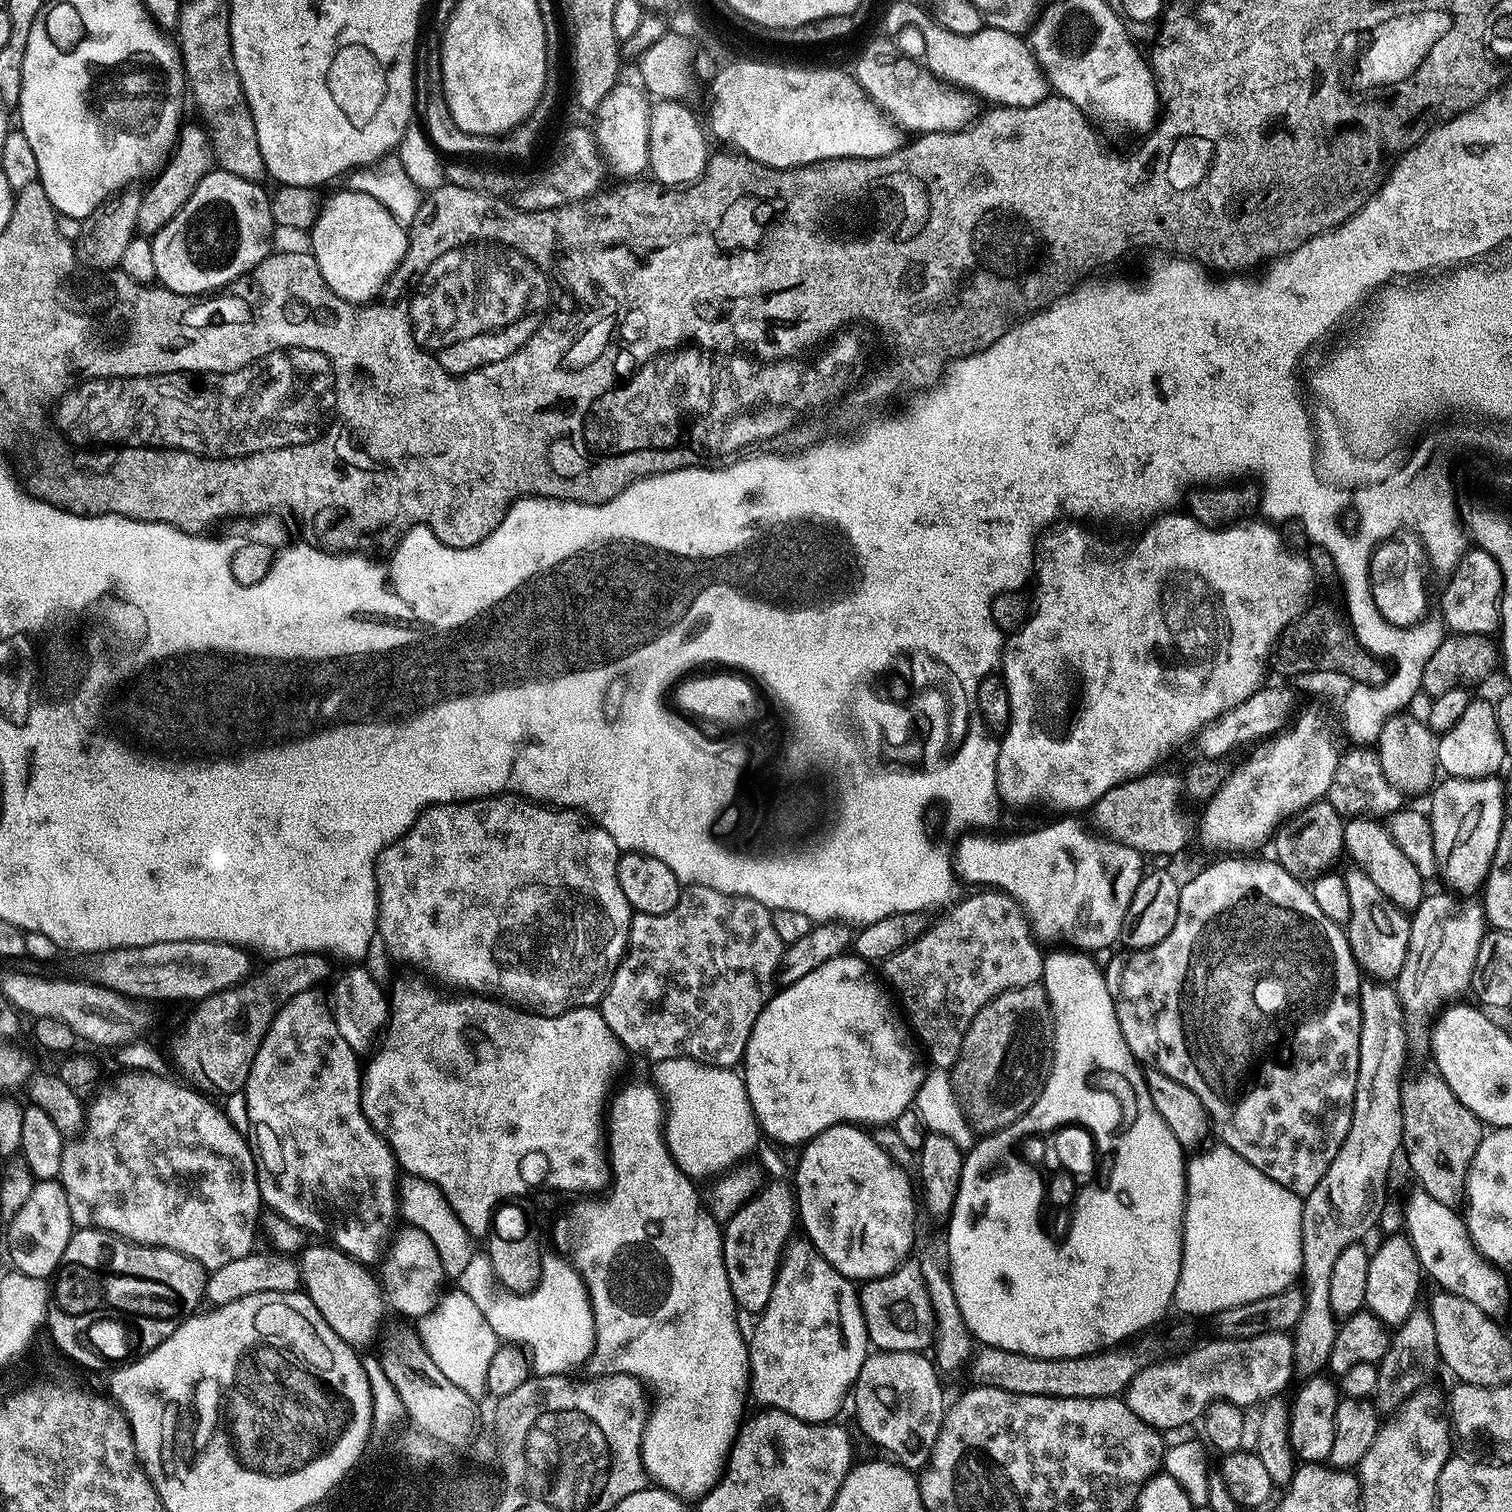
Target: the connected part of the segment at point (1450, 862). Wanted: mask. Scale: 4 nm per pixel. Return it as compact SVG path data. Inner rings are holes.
M1453 776L1441 779L1431 789L1432 859L1438 876L1440 872L1441 878L1453 888L1453 893L1479 893L1484 879L1488 877L1504 821L1506 788L1498 781L1496 776L1483 776L1477 780Z

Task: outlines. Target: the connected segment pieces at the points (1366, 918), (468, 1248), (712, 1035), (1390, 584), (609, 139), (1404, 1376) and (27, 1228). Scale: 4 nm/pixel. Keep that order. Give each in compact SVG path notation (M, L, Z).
M1359 870L1345 871L1346 890L1350 893L1350 918L1346 925L1348 945L1365 977L1376 982L1392 982L1399 976L1406 962L1410 938L1410 920L1405 913L1385 898L1382 890Z
M405 1175L398 1184L398 1212L401 1217L408 1219L405 1221L409 1225L422 1230L430 1238L430 1242L434 1242L434 1250L438 1250L438 1262L442 1262L445 1277L458 1278L462 1270L466 1270L466 1266L473 1264L474 1238L466 1230L466 1226L462 1226L458 1214L454 1214L450 1202L446 1202L442 1190L438 1190L434 1182L421 1176Z
M710 886L685 887L678 906L670 914L633 915L628 951L616 967L598 1011L625 1049L645 1056L648 1062L690 1058L710 1066L735 1069L744 1059L754 1022L758 1022L758 1014L762 1014L770 999L771 980L781 967L785 947L774 931L772 912L762 902L748 896L722 894L722 890L710 890Z
M1404 534L1384 541L1371 558L1371 594L1379 613L1392 625L1407 628L1425 617L1426 592L1423 566L1426 566L1424 548L1417 537Z
M617 83L606 98L596 107L594 119L595 143L599 148L599 154L606 161L607 167L612 167L616 178L640 178L649 171L648 167L648 138L650 126L648 113L650 100L647 95L635 83Z
M1417 1306L1391 1333L1386 1354L1378 1362L1378 1382L1374 1393L1376 1411L1381 1414L1395 1413L1417 1389L1429 1381L1427 1379L1433 1374L1436 1364L1438 1366L1434 1318L1427 1307Z
M59 1179L37 1180L34 1190L30 1190L30 1198L26 1198L22 1210L7 1221L6 1227L11 1267L22 1274L30 1274L30 1278L48 1280L59 1266L62 1254L66 1254L66 1246L74 1231L70 1202Z

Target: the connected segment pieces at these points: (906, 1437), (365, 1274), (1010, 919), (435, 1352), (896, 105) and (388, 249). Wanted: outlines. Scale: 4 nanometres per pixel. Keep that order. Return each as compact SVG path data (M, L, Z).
M869 1351L850 1396L851 1403L856 1403L856 1420L861 1430L878 1447L885 1448L889 1457L913 1470L927 1464L946 1411L941 1373L926 1357L924 1352Z
M316 1244L298 1256L303 1291L308 1293L314 1306L318 1306L318 1314L326 1318L330 1330L334 1330L338 1338L353 1346L368 1344L376 1335L381 1335L380 1323L386 1313L381 1281L369 1265L347 1256L335 1246L325 1244Z
M999 890L973 892L976 893L950 909L937 924L935 921L917 940L910 941L882 964L891 991L898 1000L900 995L903 1015L915 1039L928 1047L927 1059L932 1059L931 1063L941 1070L951 1070L956 1065L970 1022L995 996L1012 988L1041 983L1044 974L1045 953L1040 952L1041 945L1034 941L1019 907Z
M459 1290L445 1291L434 1308L419 1317L418 1335L426 1354L434 1358L434 1366L438 1366L454 1386L477 1398L488 1392L488 1371L498 1347L498 1337L495 1328L486 1322L482 1310L474 1306L470 1294Z
M872 40L864 48L864 53L856 60L854 75L862 85L864 91L887 110L893 117L901 116L908 124L913 124L917 133L926 132L958 132L967 129L977 119L976 100L977 97L968 90L961 90L951 83L945 82L939 76L933 75L931 69L923 63L911 60L908 56L900 56L900 52L888 40Z
M342 190L329 202L327 199L315 226L310 229L310 236L312 236L310 251L318 262L318 270L322 270L322 278L326 278L326 286L330 286L330 290L334 290L334 294L338 294L343 300L363 306L373 303L383 293L388 279L395 274L408 249L409 233L405 225L396 220L394 214L382 202L378 202L378 198L366 193Z

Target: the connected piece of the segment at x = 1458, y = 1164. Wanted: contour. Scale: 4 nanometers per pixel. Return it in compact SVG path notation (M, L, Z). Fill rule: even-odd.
M1439 1074L1420 1076L1403 1087L1400 1106L1403 1108L1404 1139L1402 1152L1408 1155L1408 1164L1416 1175L1419 1187L1430 1198L1438 1198L1446 1206L1459 1209L1466 1200L1468 1167L1486 1134L1485 1125L1446 1086Z

